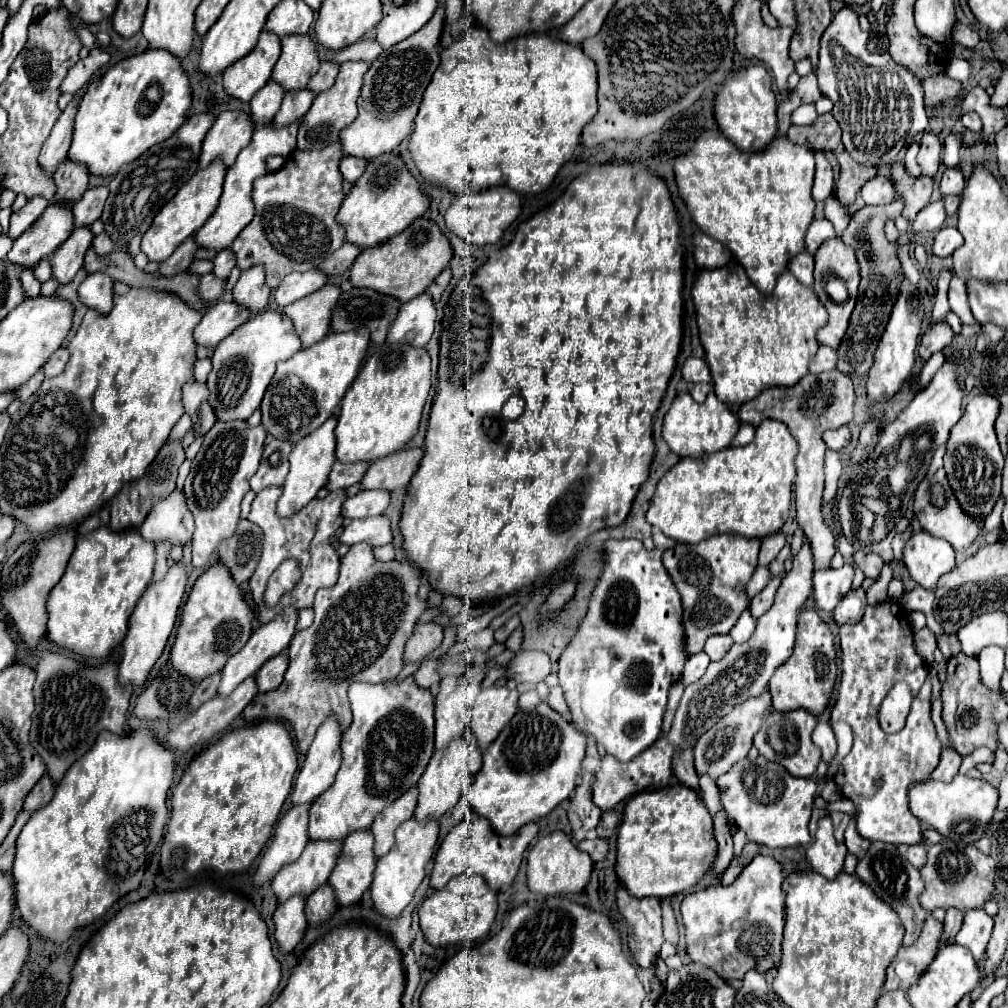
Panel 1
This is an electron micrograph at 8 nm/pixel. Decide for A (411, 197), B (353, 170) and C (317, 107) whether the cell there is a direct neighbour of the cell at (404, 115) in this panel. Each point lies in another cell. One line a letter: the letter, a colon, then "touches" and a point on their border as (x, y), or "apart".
A: touches (383, 153)
B: touches (358, 156)
C: touches (356, 102)

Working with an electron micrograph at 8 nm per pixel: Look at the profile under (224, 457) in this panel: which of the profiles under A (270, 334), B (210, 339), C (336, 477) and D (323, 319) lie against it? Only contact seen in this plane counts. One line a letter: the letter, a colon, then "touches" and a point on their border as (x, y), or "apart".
A: touches (231, 419)
B: apart
C: apart
D: apart

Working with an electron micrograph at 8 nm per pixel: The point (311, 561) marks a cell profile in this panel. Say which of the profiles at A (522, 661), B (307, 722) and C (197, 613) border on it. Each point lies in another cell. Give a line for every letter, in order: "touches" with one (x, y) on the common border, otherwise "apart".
A: apart
B: touches (328, 586)
C: touches (255, 610)

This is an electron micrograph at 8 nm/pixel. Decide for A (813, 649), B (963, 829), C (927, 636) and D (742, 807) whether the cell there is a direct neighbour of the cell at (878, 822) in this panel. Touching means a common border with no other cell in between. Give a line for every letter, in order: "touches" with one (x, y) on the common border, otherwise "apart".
A: touches (837, 685)
B: touches (908, 801)
C: touches (917, 651)
D: apart

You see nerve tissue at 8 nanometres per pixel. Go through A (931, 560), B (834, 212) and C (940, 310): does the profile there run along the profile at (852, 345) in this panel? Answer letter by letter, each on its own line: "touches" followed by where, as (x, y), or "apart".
A: apart
B: touches (846, 226)
C: apart

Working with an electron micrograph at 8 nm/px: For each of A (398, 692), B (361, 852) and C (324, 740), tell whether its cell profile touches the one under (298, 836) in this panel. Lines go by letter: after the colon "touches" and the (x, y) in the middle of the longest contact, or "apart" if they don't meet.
A: touches (308, 822)
B: apart
C: touches (302, 803)

